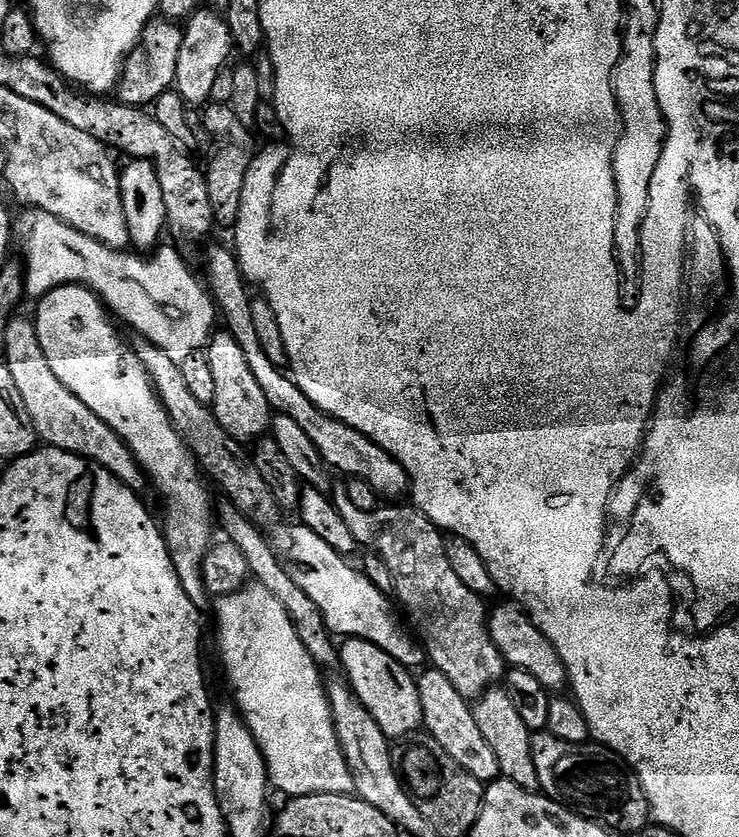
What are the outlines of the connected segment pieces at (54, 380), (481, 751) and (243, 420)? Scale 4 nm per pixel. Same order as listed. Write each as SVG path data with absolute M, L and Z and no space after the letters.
M21 314L13 315L6 326L6 350L2 353L6 366L10 370L10 378L14 378L14 386L18 386L18 394L22 394L22 402L26 402L26 410L30 410L30 418L34 422L37 437L47 447L60 448L64 452L72 452L83 456L91 463L105 468L111 476L116 477L127 488L140 490L146 484L146 476L124 439L94 410L90 410L81 400L74 398L62 382L50 370L50 362L46 362L42 346L38 342L35 323Z
M435 670L427 671L421 671L418 676L420 701L424 711L423 727L426 729L427 735L436 740L438 746L442 746L442 750L446 750L446 754L450 754L450 758L454 758L454 762L458 762L458 766L462 766L462 770L466 770L474 778L478 778L482 782L501 779L498 757L494 755L494 750L490 750L490 742L486 742L486 738L482 738L482 730L478 730L478 722L474 722L473 705L465 700L462 694L458 694L458 690L454 690L454 682L450 682L450 678L446 678L446 674Z
M227 330L217 331L208 342L206 349L210 370L214 373L214 402L212 413L218 418L222 430L230 434L230 438L241 442L259 441L269 435L274 409L271 399L258 386L255 367L246 362L246 354L242 354L242 346L235 335Z

